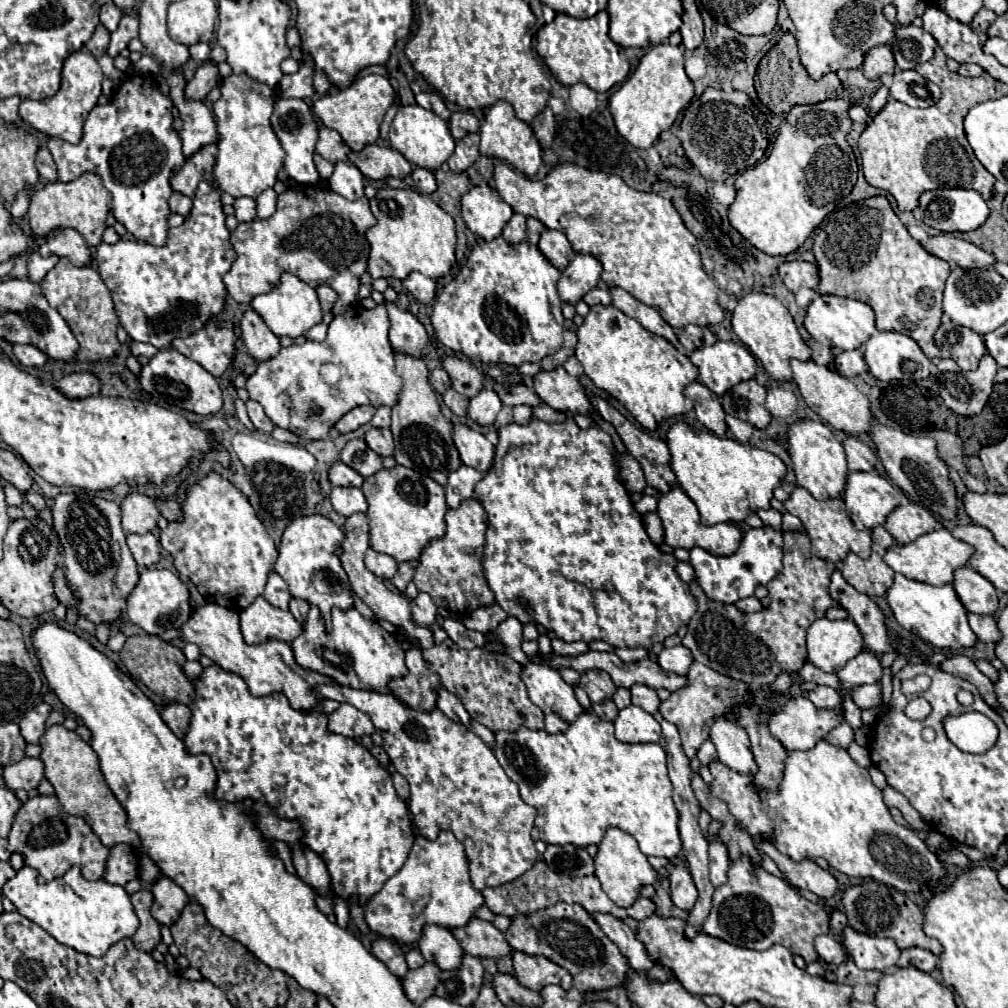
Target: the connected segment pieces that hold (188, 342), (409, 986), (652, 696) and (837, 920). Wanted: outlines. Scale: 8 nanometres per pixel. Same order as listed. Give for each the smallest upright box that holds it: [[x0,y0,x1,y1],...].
[[172,322,234,376],[402,962,440,1006],[630,684,660,714],[829,910,847,934]]

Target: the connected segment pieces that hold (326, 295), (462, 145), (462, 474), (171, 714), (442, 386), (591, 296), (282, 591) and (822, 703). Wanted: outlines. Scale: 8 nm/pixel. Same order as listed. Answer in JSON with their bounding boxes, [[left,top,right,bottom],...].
[[316,286,338,310],[448,132,480,172],[444,466,482,508],[160,704,190,738],[430,368,450,394],[582,286,612,306],[264,572,292,610],[808,686,840,708]]

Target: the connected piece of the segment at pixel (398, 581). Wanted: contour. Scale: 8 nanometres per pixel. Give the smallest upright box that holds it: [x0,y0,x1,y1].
[392,560,416,590]

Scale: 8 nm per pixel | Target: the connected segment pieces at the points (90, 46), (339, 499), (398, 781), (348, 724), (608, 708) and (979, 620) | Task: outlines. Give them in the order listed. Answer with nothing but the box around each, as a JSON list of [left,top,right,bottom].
[[86,24,110,58],[330,486,368,516],[392,772,410,800],[328,704,376,738],[592,698,618,722],[968,614,1000,642]]

